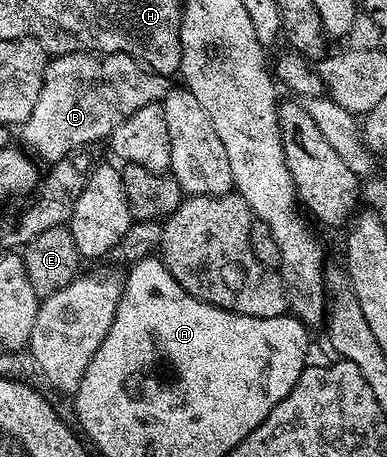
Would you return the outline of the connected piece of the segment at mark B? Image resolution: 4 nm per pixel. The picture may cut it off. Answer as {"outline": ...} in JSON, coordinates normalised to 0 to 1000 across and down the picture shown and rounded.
{"outline":[[[209,112],[145,120],[114,155],[98,225],[88,225],[88,239],[47,289],[65,309],[59,315],[106,354],[137,357],[186,326],[235,319],[235,309],[258,309],[266,300],[271,306],[295,276],[346,243],[411,223],[437,193],[426,171],[328,116]]]}

